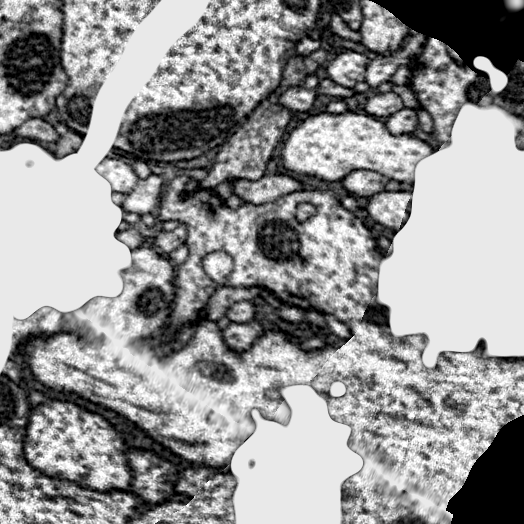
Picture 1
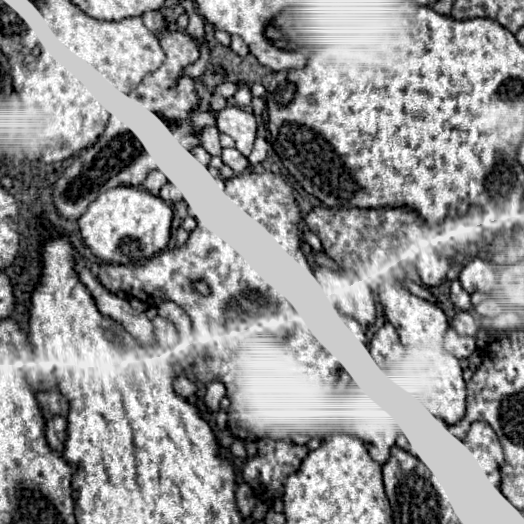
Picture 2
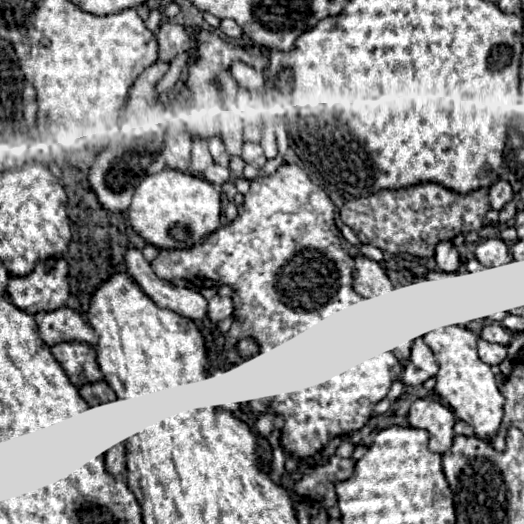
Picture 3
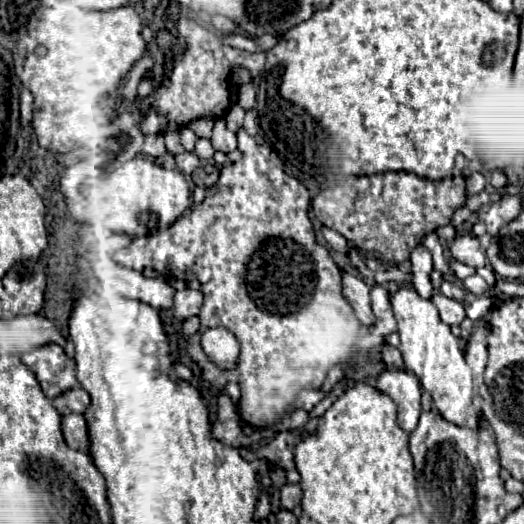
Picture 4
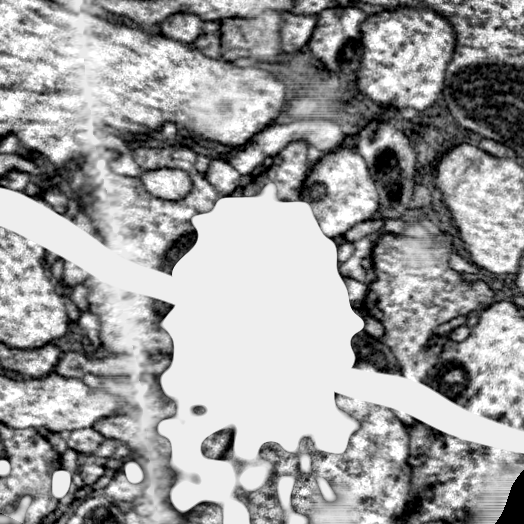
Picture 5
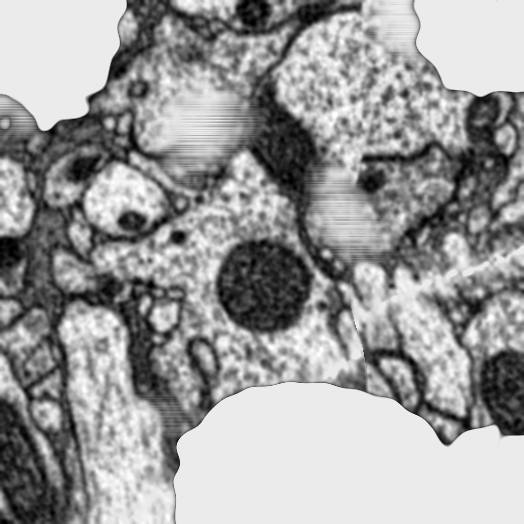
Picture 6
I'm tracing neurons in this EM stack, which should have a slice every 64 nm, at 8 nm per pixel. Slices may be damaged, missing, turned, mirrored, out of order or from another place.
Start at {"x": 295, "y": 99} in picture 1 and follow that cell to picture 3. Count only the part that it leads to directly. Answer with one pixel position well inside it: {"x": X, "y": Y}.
{"x": 447, "y": 256}

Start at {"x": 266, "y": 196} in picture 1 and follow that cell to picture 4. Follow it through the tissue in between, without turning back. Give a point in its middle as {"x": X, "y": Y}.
{"x": 355, "y": 291}

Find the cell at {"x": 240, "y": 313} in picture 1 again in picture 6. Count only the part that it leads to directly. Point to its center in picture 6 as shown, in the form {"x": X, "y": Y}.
{"x": 165, "y": 313}

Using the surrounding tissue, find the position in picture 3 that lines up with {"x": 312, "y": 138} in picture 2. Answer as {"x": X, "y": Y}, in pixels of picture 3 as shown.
{"x": 335, "y": 122}

